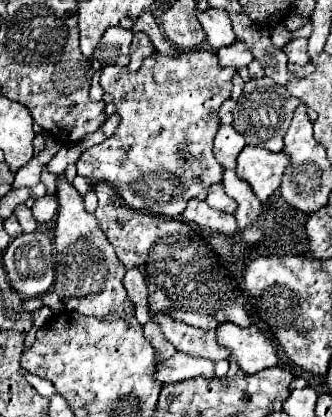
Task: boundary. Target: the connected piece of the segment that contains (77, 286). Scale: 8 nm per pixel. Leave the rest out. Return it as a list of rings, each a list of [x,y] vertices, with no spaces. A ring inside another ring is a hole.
[[[63,175],[57,177],[57,197],[59,217],[55,229],[55,293],[63,299],[69,311],[95,317],[107,317],[111,313],[117,313],[123,319],[129,319],[133,315],[133,303],[129,301],[127,291],[123,287],[123,275],[127,273],[125,265],[119,261],[113,245],[99,229],[95,215],[85,211],[83,197],[73,185],[63,179]]]

